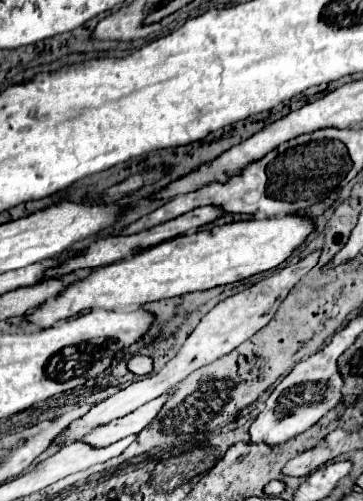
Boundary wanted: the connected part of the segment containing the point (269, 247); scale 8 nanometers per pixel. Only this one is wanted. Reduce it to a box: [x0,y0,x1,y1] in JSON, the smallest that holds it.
[26,213,312,329]

